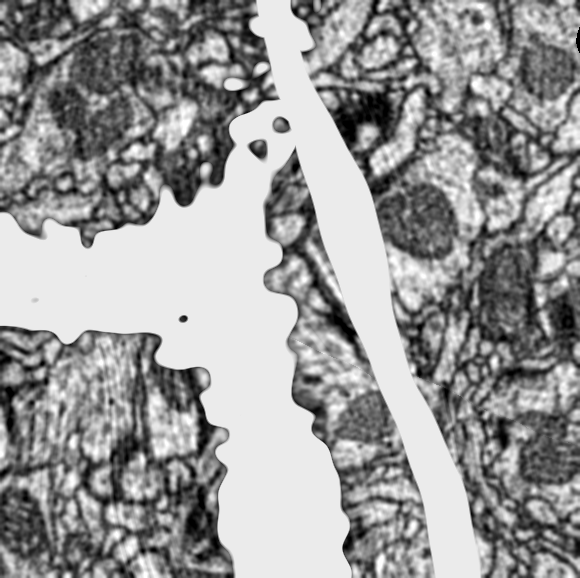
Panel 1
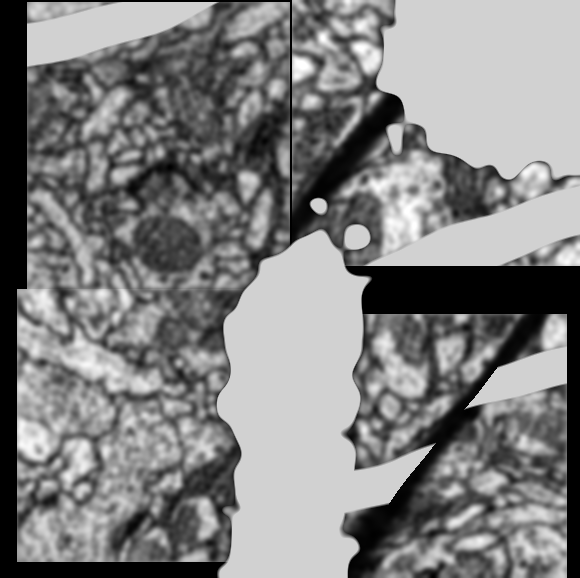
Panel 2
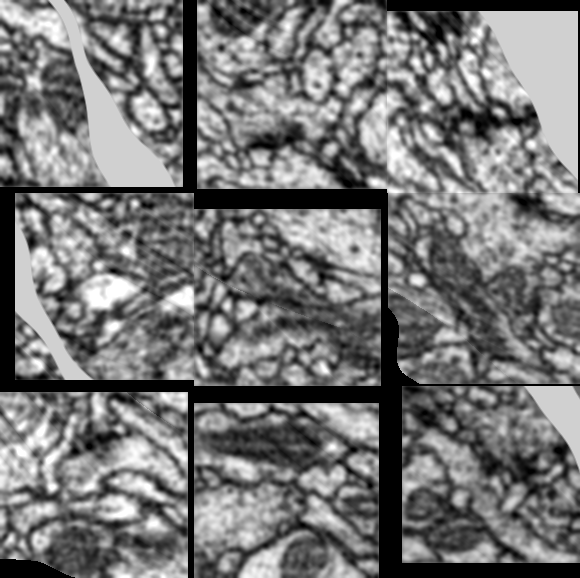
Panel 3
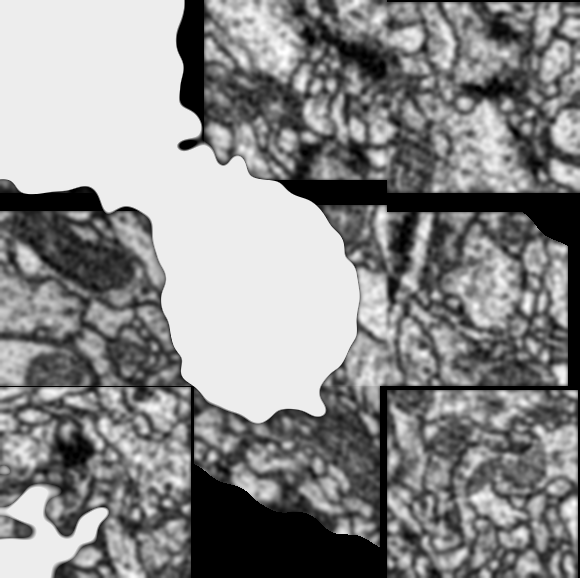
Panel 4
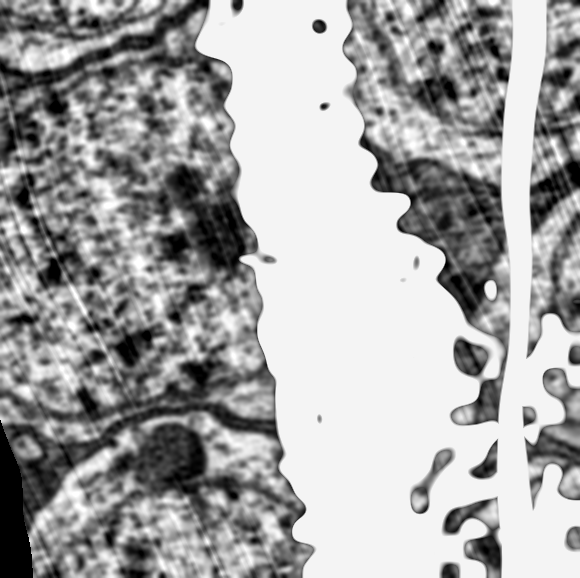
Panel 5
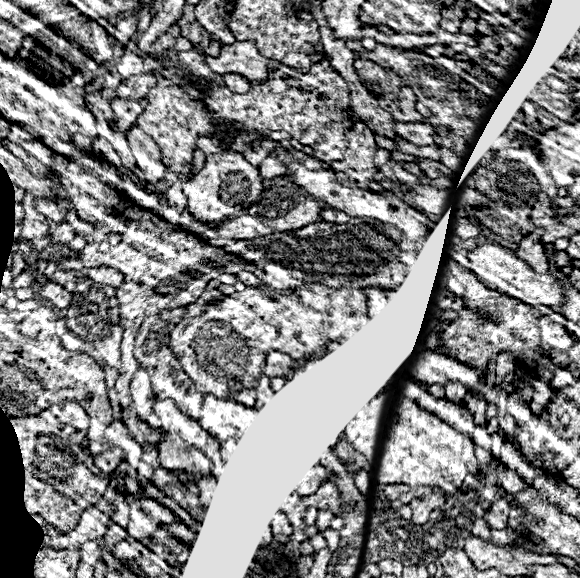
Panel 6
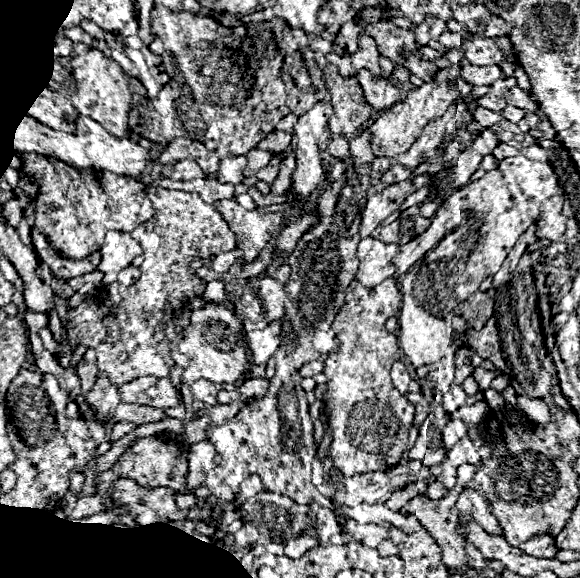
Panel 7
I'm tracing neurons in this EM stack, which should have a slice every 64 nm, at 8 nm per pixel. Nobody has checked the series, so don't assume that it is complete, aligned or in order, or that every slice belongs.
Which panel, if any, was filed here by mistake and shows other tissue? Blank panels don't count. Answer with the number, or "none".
5

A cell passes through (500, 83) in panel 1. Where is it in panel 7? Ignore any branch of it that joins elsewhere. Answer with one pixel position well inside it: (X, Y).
(579, 136)

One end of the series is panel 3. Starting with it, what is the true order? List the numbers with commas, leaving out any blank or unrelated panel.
3, 4, 6, 7, 2, 1

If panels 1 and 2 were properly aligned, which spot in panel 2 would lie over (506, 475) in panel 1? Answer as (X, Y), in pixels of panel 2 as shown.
(117, 234)

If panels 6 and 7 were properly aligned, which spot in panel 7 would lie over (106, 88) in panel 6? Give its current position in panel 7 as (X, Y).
(77, 397)

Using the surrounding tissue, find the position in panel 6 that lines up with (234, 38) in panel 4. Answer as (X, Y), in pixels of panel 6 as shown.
(425, 479)

